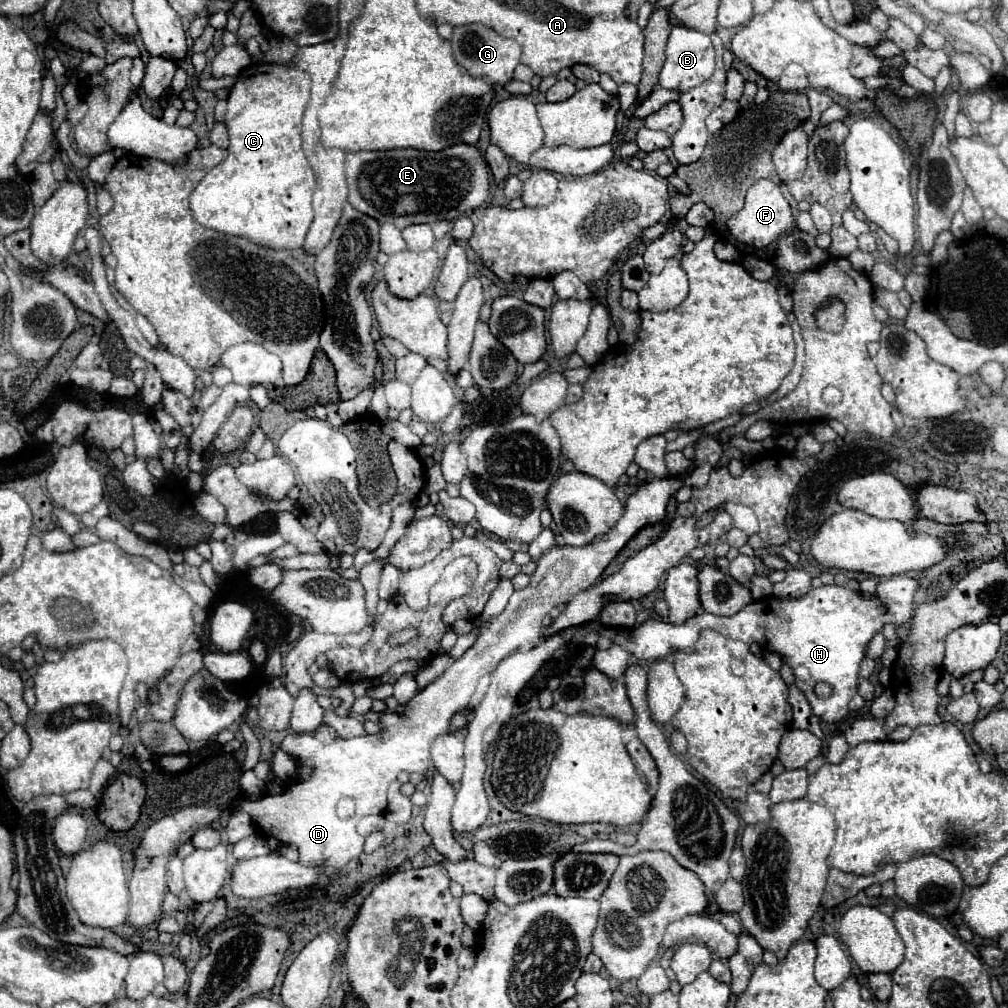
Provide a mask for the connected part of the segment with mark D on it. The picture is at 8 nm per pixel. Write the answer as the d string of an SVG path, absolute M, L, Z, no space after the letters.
M687 472L681 474L681 476L659 478L659 480L651 480L651 482L643 484L635 494L631 494L627 498L625 514L613 526L613 530L609 530L609 534L601 534L601 538L595 538L593 542L589 542L589 546L553 546L553 548L549 548L537 560L537 570L533 572L529 586L523 588L523 590L513 592L513 596L509 598L507 608L497 618L491 620L491 624L481 632L477 642L459 660L455 660L445 670L445 674L441 674L423 692L415 694L407 702L407 708L405 708L403 714L389 714L389 712L381 714L381 726L383 726L381 736L363 736L363 738L349 738L349 740L335 738L335 740L323 744L313 734L287 734L285 740L279 746L297 760L299 780L295 784L291 784L279 796L269 796L267 794L267 796L263 796L259 800L249 800L247 796L237 796L231 802L231 810L233 812L235 810L247 812L267 838L275 836L283 844L295 844L299 848L299 862L301 864L305 864L305 866L325 866L325 874L321 874L321 876L337 874L347 862L355 860L363 852L363 842L357 842L357 832L355 832L355 824L359 822L359 818L369 816L369 814L383 814L385 812L385 808L387 808L387 788L397 778L397 774L401 770L405 770L405 772L429 772L429 768L433 764L431 754L429 754L429 746L431 746L433 738L437 738L437 734L445 734L449 730L449 718L455 712L459 712L461 708L467 706L471 694L475 692L477 680L483 674L491 674L497 668L497 664L503 658L507 658L509 654L513 654L517 650L529 650L529 646L537 646L537 642L541 642L541 636L543 636L543 632L539 632L539 626L541 626L545 614L549 614L551 608L555 608L559 604L567 604L575 594L587 590L589 586L595 586L599 576L607 568L607 564L619 554L619 550L641 528L657 524L657 522L661 522L665 518L667 500L671 498L673 492L677 492L685 484L685 480L687 480Z

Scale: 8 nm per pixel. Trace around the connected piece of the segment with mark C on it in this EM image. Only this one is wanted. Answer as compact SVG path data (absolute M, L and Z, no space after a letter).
M253 64L237 76L227 100L229 156L205 174L191 194L195 220L223 234L245 236L269 248L301 248L313 222L313 170L301 148L301 120L311 78L281 64Z

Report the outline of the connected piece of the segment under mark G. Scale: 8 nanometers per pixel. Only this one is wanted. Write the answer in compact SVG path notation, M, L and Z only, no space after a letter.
M465 24L465 26L455 26L453 38L453 56L455 60L475 78L481 78L489 84L507 84L513 78L513 70L519 64L521 56L521 46L515 40L509 40L495 30L483 26L483 24Z

